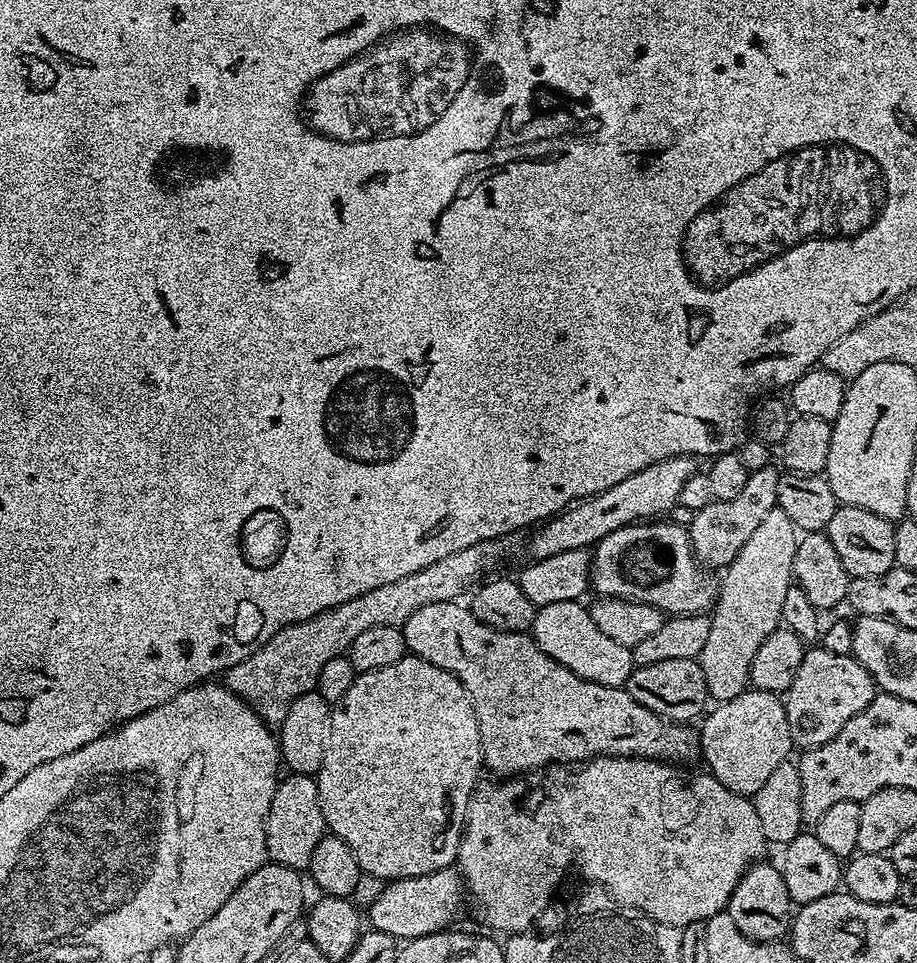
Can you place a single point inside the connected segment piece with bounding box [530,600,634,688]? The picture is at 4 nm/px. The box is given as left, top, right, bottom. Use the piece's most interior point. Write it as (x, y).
(565, 631)

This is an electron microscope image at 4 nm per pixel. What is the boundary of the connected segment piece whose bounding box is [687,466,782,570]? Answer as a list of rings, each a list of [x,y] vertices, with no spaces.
[[[769,466],[757,472],[749,472],[746,487],[739,492],[738,498],[713,500],[711,504],[702,506],[702,510],[694,512],[693,521],[687,526],[688,542],[705,569],[723,570],[730,562],[734,562],[738,550],[746,546],[746,541],[754,535],[754,529],[761,524],[762,518],[766,518],[766,514],[776,508],[778,482],[782,475],[781,469],[777,468]]]

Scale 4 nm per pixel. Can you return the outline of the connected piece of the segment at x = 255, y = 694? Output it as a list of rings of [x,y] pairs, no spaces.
[[[487,540],[466,546],[466,550],[449,554],[447,558],[426,566],[426,570],[398,578],[398,582],[387,588],[377,586],[374,590],[366,590],[366,594],[358,594],[358,598],[350,598],[350,602],[342,602],[278,630],[258,650],[222,673],[224,687],[253,708],[265,724],[279,726],[286,718],[286,710],[290,710],[294,698],[313,691],[318,682],[318,674],[322,674],[322,666],[326,666],[330,658],[345,655],[362,630],[370,630],[370,626],[382,626],[386,618],[396,628],[403,629],[414,610],[422,610],[422,606],[434,602],[459,601],[464,591],[467,593],[477,581],[487,577],[487,572],[499,562],[500,546],[500,540]]]

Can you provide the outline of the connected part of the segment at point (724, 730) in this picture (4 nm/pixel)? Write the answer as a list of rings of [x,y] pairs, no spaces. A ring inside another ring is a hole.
[[[746,690],[734,698],[717,703],[715,707],[703,717],[704,725],[699,725],[698,728],[700,756],[708,763],[707,771],[718,782],[722,782],[726,790],[751,798],[758,790],[762,790],[762,785],[766,778],[770,778],[770,773],[793,755],[791,752],[794,752],[794,745],[785,701],[774,692]]]

